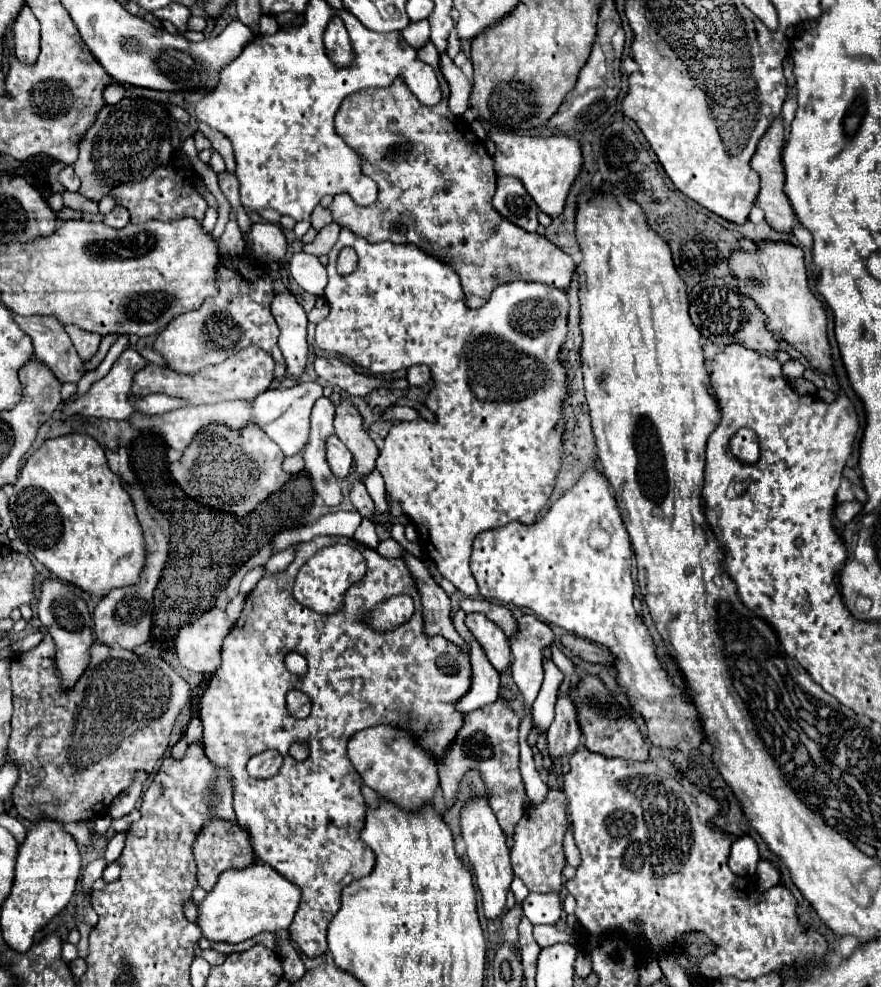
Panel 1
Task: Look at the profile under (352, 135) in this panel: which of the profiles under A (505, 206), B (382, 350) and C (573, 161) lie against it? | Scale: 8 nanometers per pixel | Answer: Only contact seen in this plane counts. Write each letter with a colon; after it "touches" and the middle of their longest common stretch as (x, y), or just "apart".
A: touches (504, 216)
B: touches (451, 268)
C: touches (494, 168)

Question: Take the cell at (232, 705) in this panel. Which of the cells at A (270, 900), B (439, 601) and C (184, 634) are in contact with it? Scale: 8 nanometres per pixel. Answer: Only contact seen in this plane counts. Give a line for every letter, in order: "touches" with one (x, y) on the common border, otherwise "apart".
A: touches (287, 880)
B: touches (422, 612)
C: touches (221, 647)

